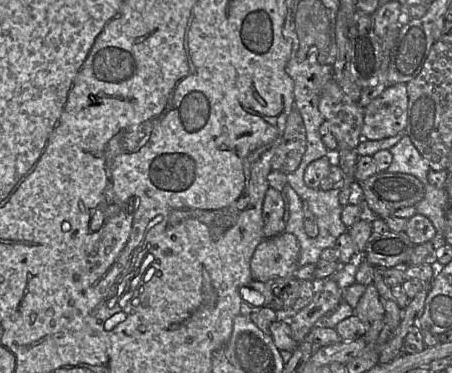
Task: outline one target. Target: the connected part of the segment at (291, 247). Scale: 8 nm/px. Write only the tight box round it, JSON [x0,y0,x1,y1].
[250,232,299,282]

